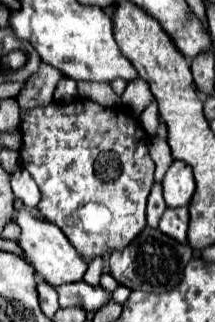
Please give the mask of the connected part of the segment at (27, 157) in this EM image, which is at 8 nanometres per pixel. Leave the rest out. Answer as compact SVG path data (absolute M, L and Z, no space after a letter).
M78 98L68 104L48 104L32 114L26 114L20 122L22 166L36 180L42 200L38 210L42 216L64 230L72 246L86 254L90 262L108 250L124 250L146 226L146 198L154 184L154 162L148 154L148 134L140 126L136 116L130 116L124 108L106 108L98 102Z

